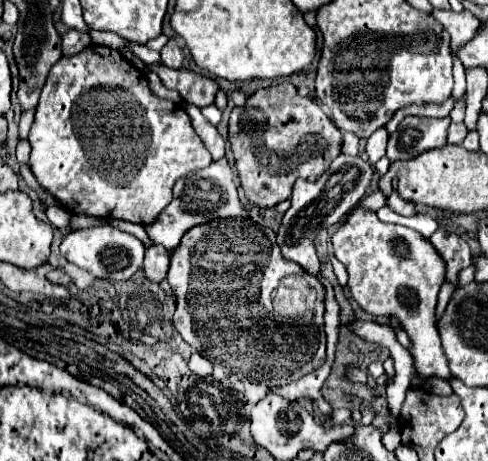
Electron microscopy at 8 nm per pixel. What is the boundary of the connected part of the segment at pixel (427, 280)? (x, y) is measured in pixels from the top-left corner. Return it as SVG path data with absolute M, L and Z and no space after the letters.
M355 207L335 231L331 243L335 257L349 273L349 291L361 309L371 315L395 315L407 331L417 371L411 385L421 385L421 377L451 379L447 357L435 327L435 305L437 293L445 281L445 263L441 263L441 255L433 251L429 239L415 229L383 223L375 211Z

